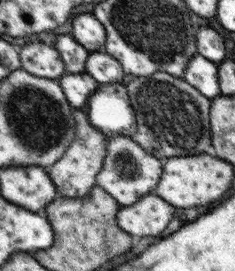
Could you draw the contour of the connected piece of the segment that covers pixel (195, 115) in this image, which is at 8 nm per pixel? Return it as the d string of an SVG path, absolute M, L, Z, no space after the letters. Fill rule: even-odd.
M156 72L150 78L146 76L131 78L134 80L128 82L125 87L137 120L132 140L161 160L172 156L196 156L202 152L216 156L210 144L210 122L208 122L210 100L206 96L194 90L188 82L170 76L166 72ZM172 124L176 124L178 132L172 130Z

